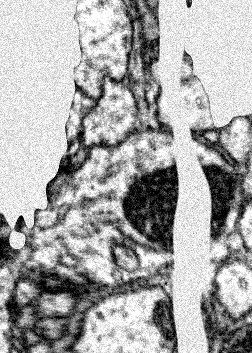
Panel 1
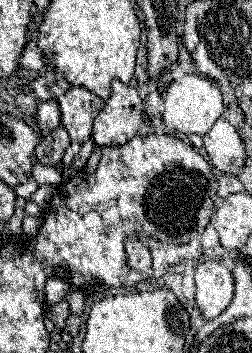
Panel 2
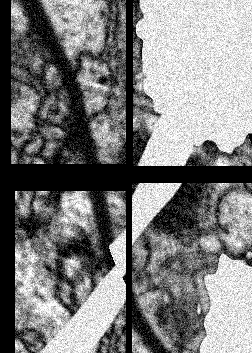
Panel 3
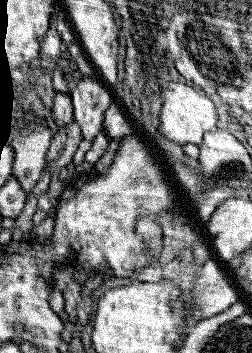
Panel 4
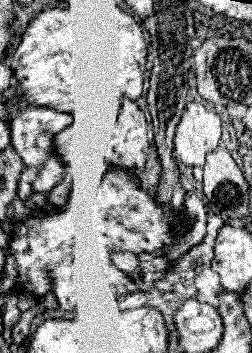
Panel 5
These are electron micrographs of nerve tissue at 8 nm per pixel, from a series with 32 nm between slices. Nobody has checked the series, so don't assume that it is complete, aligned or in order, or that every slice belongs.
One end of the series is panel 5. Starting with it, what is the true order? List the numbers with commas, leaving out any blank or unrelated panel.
5, 4, 3, 2, 1

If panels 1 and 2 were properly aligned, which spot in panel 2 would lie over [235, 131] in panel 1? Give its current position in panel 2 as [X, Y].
[217, 135]

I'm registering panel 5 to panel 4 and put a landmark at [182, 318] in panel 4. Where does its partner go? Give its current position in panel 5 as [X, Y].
[169, 345]

